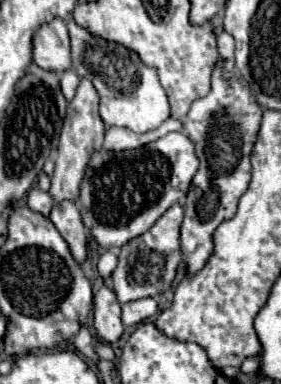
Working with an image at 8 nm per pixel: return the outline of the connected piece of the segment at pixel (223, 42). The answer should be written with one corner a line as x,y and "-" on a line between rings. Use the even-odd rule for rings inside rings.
221,32
217,36
217,50
219,50
219,56
225,60
225,70
227,74
233,74
235,66
233,66
233,50
235,50
235,40
227,34
227,32

